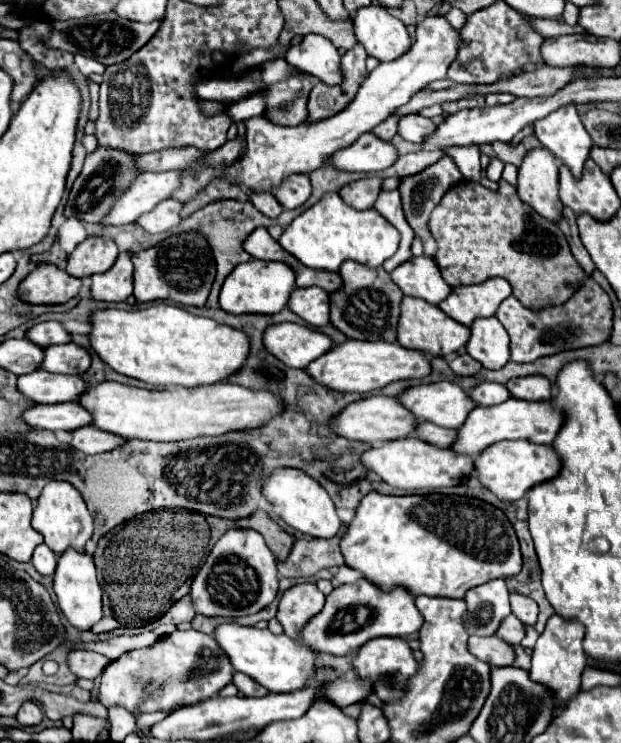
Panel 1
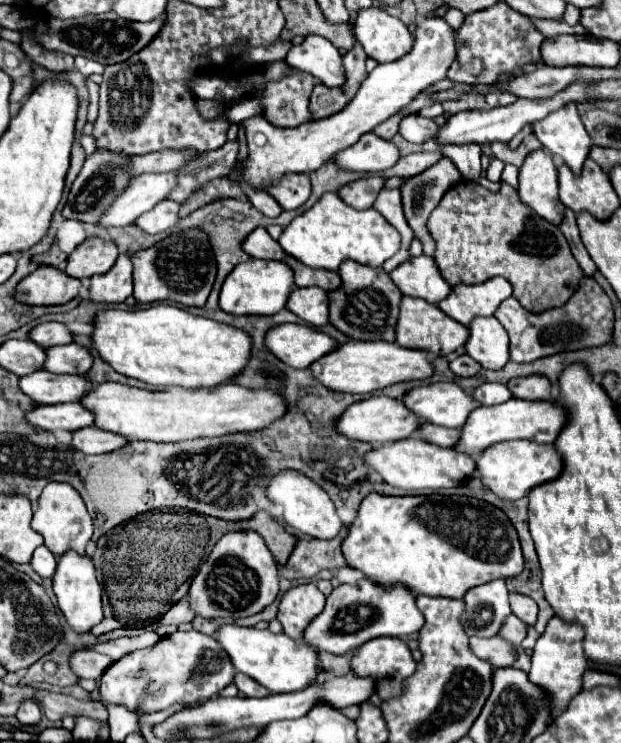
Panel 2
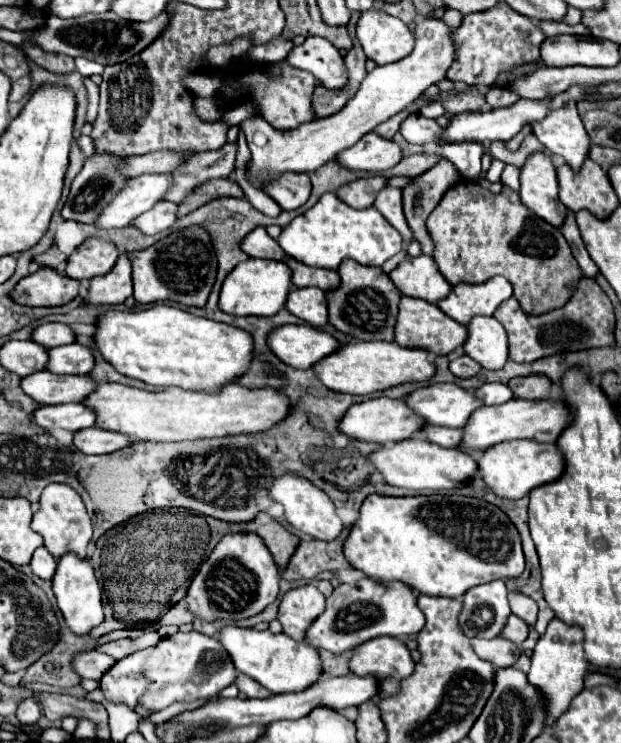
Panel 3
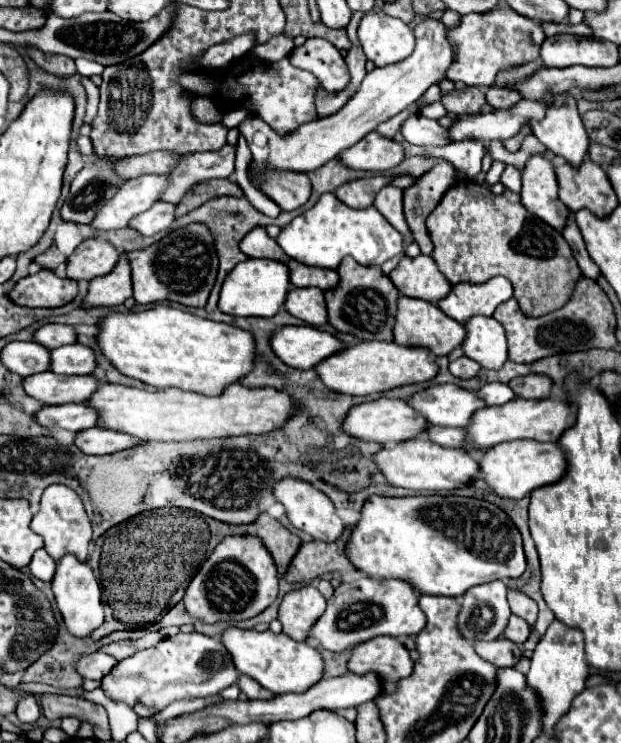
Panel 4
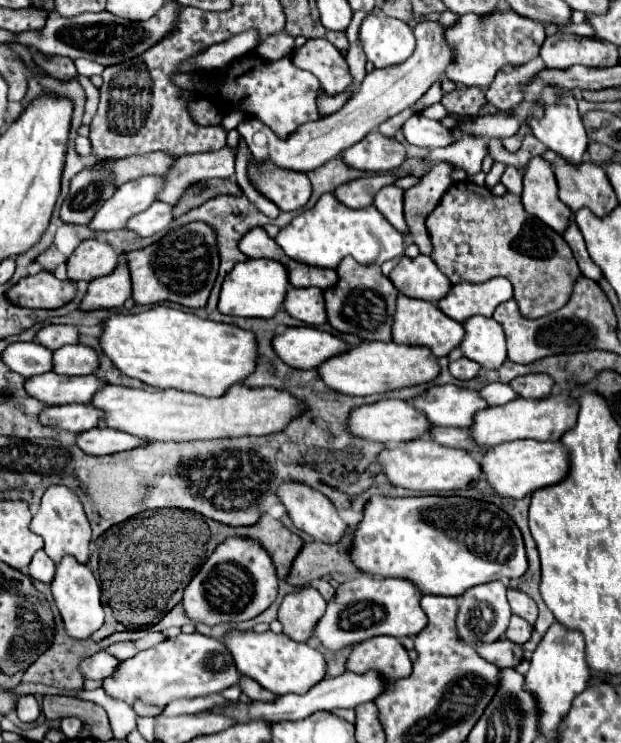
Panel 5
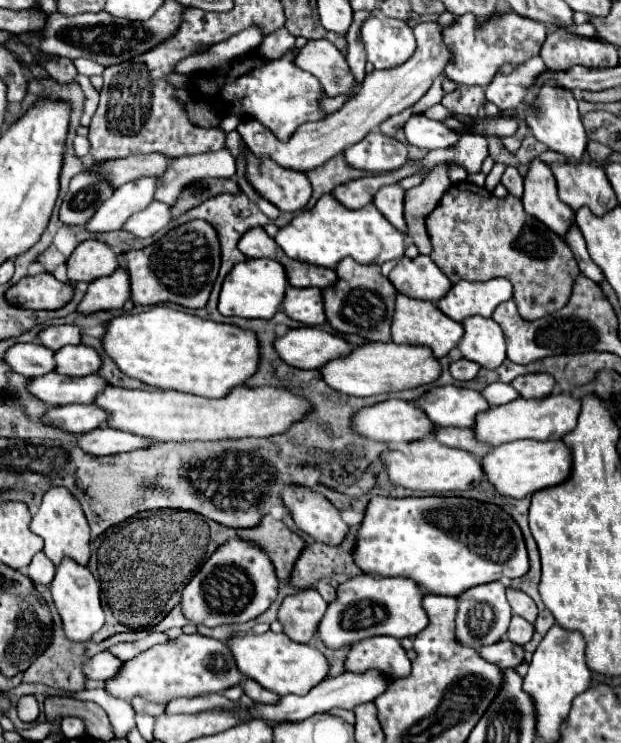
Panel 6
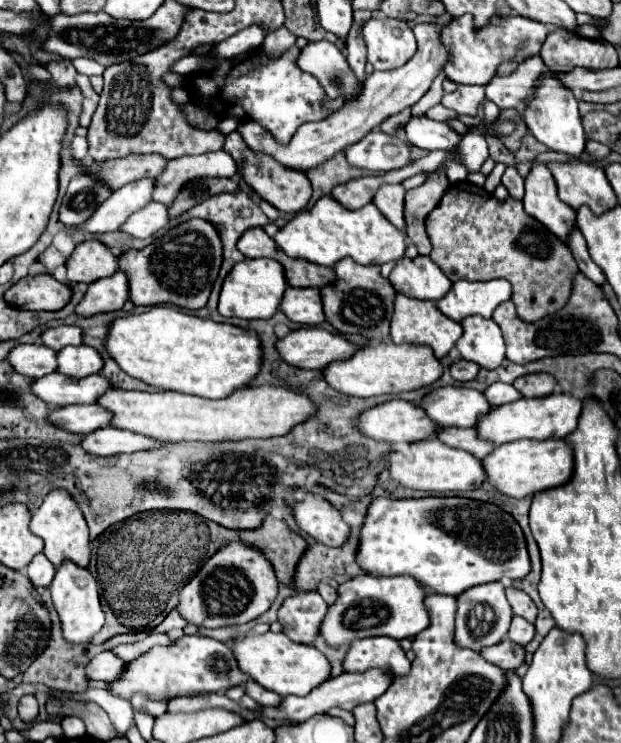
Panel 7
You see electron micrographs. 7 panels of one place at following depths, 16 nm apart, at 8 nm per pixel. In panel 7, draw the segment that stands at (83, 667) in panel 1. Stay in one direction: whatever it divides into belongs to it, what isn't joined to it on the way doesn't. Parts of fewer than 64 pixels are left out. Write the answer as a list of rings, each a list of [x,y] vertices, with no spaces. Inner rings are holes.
[[[102,652],[94,660],[88,662],[86,674],[90,676],[90,680],[112,682],[112,680],[118,680],[120,678],[120,672],[124,672],[124,664],[128,664],[128,662],[120,660],[116,654]]]

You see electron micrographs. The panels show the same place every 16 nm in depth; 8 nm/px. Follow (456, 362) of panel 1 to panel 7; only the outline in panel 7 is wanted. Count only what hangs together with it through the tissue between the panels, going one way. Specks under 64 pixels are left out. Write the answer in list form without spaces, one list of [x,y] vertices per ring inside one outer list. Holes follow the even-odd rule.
[[[458,360],[450,366],[450,374],[454,380],[458,382],[468,382],[468,380],[474,380],[476,374],[478,374],[480,366],[474,364],[474,362],[468,362],[468,360]]]

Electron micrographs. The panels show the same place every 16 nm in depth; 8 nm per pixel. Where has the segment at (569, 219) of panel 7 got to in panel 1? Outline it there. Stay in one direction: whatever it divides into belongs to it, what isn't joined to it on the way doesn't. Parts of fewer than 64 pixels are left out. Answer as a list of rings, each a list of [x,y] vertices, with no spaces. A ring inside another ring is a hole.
[[[546,148],[530,150],[518,170],[518,196],[522,202],[526,202],[534,212],[544,216],[546,220],[560,220],[560,212],[564,204],[558,198],[558,166],[554,162],[554,156]]]

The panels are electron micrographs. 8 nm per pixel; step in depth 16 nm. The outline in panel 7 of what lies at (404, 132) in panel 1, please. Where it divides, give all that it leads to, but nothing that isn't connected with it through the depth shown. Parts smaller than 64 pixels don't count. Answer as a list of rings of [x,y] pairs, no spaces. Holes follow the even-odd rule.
[[[426,116],[412,118],[406,124],[406,136],[408,136],[408,142],[418,148],[446,150],[446,152],[458,150],[458,144],[462,140],[462,136],[456,134],[448,124],[434,122]]]

